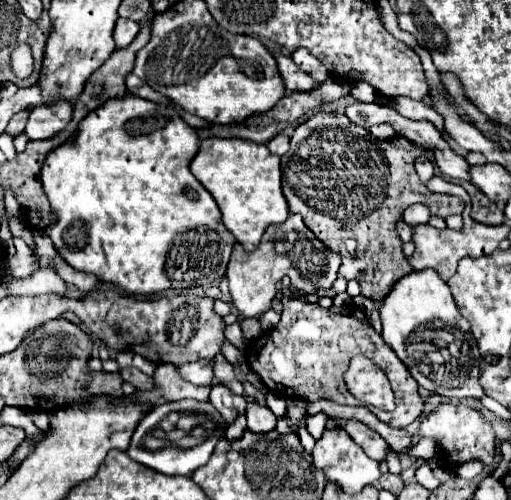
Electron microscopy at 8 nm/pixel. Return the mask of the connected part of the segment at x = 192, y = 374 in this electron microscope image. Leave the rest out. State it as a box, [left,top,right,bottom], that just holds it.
[177,359,213,387]

